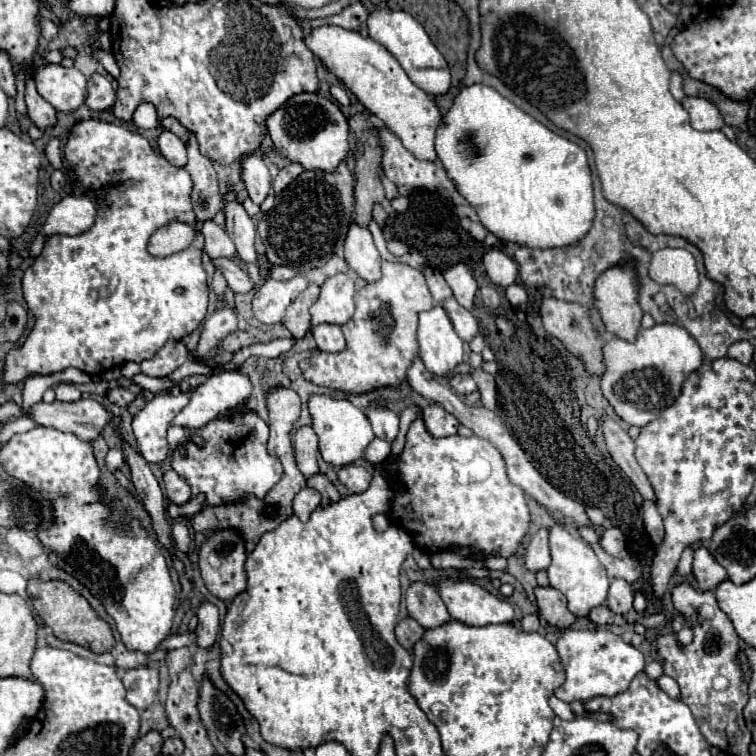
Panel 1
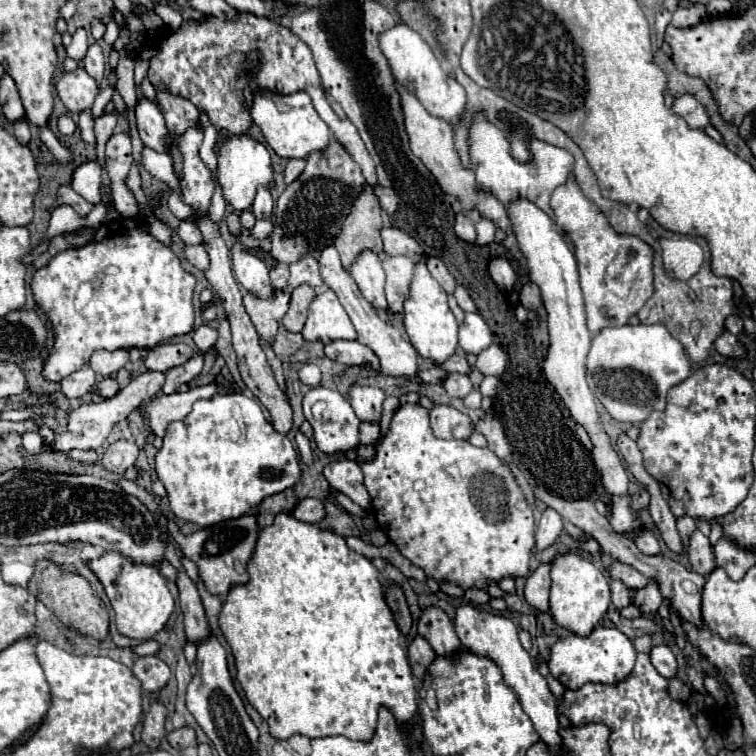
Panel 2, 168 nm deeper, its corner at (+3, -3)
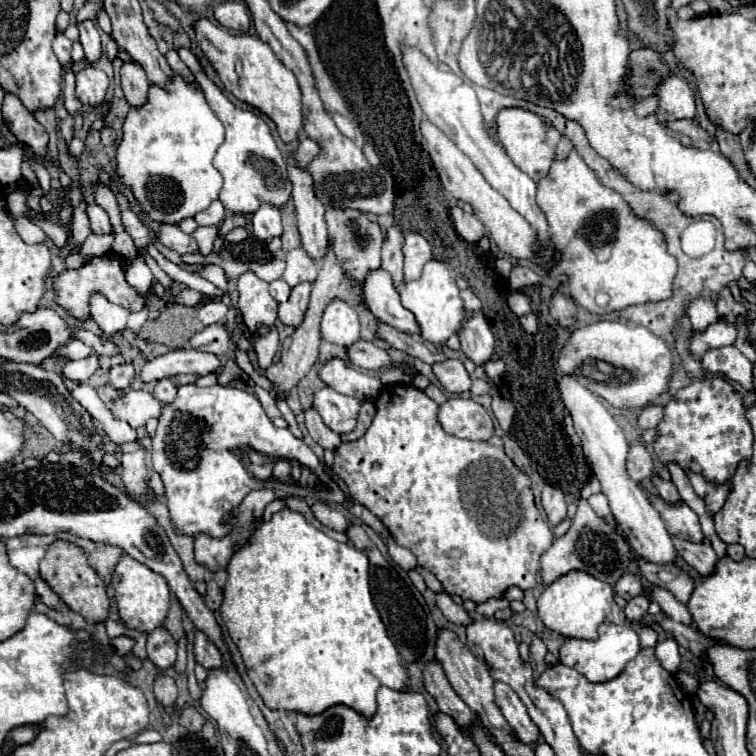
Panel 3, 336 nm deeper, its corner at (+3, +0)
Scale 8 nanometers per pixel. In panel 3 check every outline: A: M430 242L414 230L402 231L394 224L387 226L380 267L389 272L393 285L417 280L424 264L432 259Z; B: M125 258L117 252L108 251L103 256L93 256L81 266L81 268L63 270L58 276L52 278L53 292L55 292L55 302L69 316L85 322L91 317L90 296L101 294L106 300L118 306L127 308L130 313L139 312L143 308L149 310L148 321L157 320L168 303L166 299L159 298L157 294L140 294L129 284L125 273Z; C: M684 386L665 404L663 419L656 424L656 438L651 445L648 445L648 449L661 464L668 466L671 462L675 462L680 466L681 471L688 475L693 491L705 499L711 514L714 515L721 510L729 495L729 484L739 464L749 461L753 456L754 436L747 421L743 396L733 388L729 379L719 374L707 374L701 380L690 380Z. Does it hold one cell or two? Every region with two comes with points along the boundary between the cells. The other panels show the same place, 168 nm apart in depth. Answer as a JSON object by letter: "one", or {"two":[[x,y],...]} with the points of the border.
{"A":{"two":[[405,231],[401,242],[404,281]]},"B":"one","C":{"two":[[687,474],[689,472],[696,473],[714,484],[728,484]]}}

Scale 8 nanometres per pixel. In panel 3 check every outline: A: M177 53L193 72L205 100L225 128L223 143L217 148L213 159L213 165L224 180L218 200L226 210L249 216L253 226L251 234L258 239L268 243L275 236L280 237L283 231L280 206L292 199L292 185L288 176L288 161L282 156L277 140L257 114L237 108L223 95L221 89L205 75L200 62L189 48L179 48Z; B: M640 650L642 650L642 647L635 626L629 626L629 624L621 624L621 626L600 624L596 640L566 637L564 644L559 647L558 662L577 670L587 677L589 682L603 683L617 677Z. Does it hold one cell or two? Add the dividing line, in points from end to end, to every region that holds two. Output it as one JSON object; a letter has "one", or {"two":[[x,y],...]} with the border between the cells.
{"A":{"two":[[279,207],[263,202],[249,216]]},"B":"one"}

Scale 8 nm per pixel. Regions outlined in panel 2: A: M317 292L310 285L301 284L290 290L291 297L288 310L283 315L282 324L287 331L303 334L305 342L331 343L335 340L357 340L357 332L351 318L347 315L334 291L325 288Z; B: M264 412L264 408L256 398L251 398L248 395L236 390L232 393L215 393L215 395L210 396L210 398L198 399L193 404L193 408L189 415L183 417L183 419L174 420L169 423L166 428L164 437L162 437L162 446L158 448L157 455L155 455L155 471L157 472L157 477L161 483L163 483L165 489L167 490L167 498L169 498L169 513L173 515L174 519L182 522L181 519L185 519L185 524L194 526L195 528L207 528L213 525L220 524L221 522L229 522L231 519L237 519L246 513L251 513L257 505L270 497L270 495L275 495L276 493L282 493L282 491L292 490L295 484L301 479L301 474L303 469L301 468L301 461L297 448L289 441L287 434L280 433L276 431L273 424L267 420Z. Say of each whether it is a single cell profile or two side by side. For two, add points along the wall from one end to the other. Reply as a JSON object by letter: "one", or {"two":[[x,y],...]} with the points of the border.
{"A":{"two":[[317,292],[312,298],[307,309],[306,320],[299,331]]},"B":"one"}

